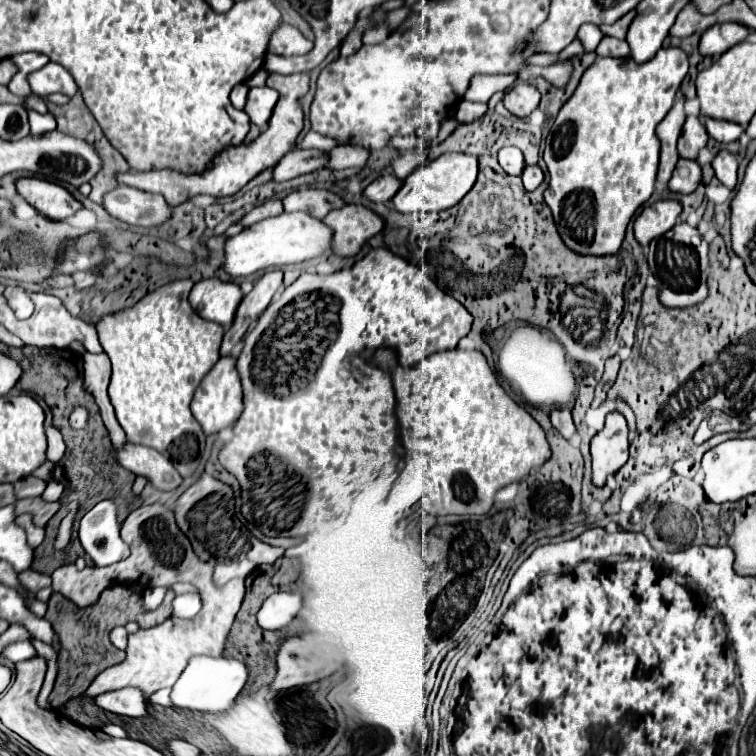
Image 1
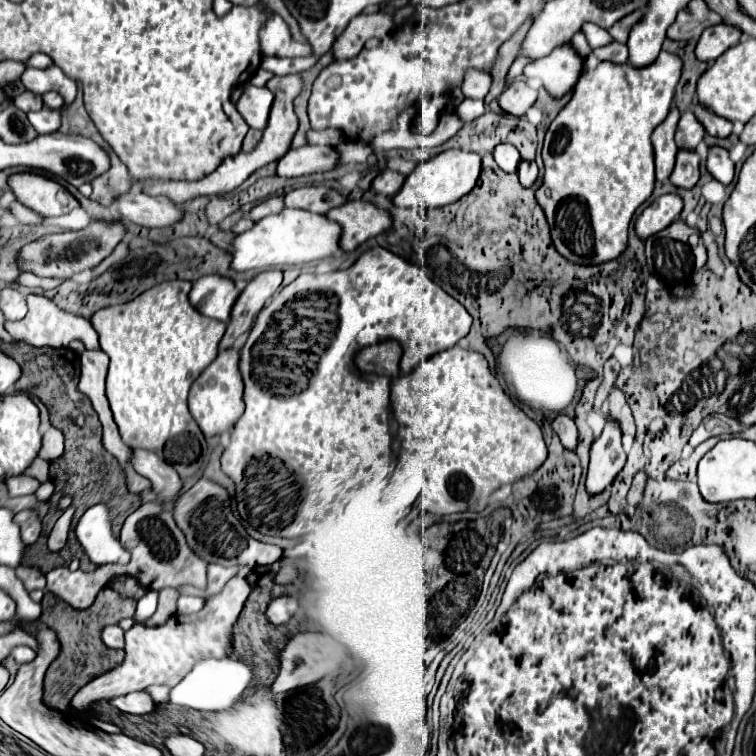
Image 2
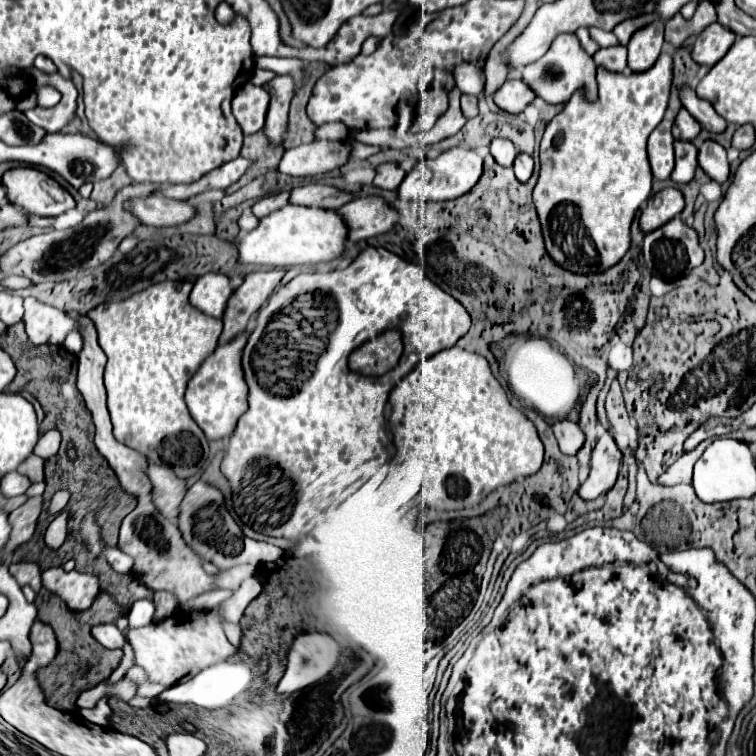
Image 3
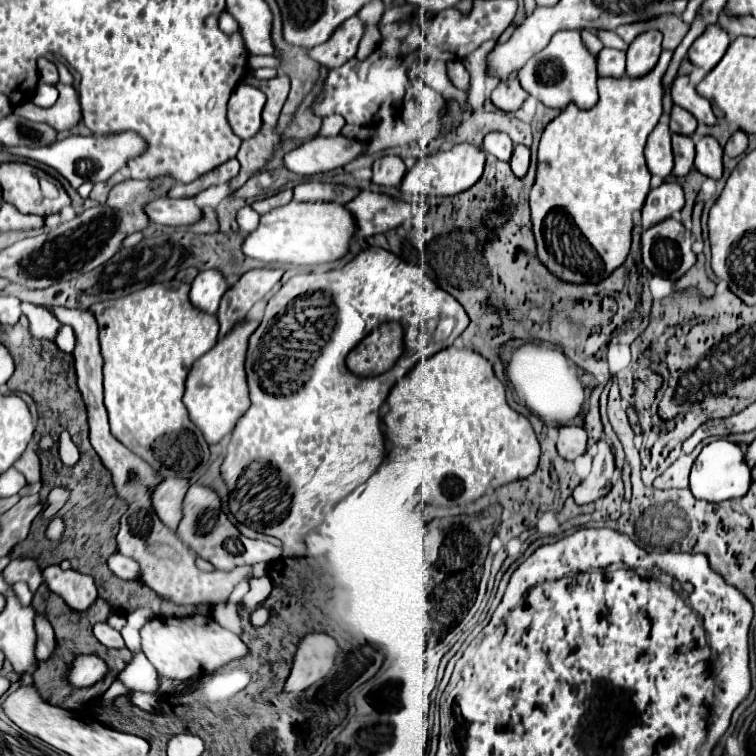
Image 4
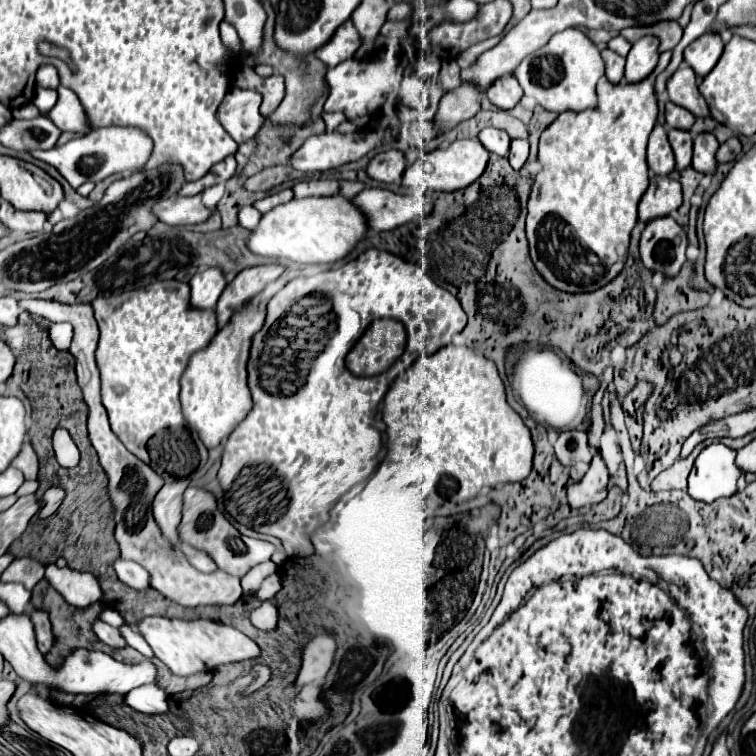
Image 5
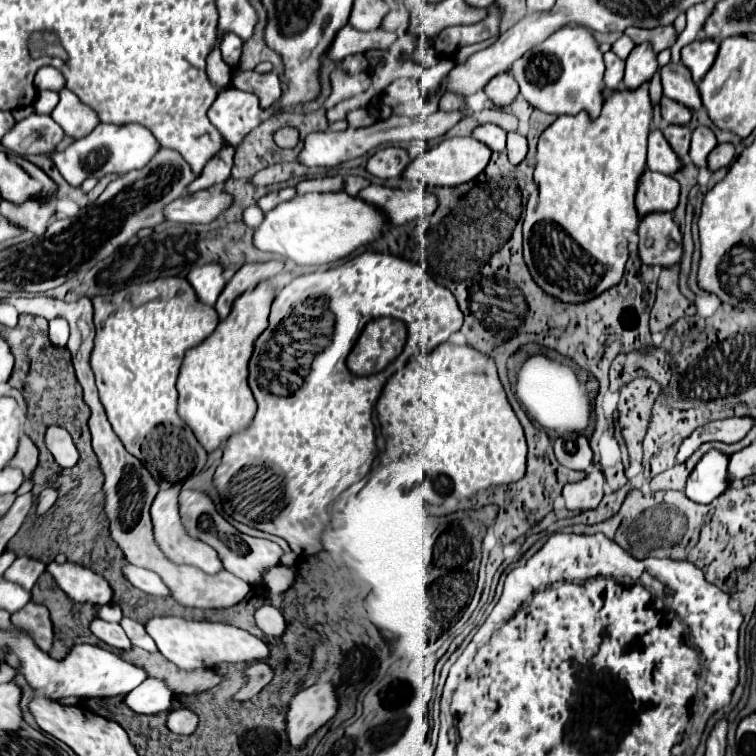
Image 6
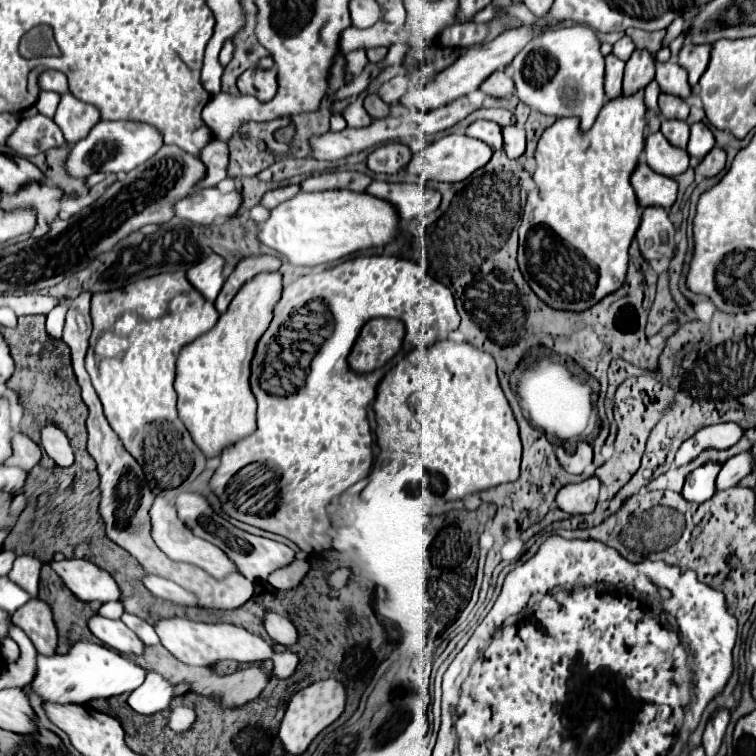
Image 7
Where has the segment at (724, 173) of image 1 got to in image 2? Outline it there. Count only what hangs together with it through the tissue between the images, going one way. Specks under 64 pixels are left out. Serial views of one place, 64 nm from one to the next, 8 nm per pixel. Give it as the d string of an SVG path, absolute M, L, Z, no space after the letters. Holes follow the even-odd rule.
M718 146L710 148L706 166L708 166L708 172L710 172L718 182L722 182L722 184L728 186L728 184L734 180L734 162L730 160L728 150L718 148Z

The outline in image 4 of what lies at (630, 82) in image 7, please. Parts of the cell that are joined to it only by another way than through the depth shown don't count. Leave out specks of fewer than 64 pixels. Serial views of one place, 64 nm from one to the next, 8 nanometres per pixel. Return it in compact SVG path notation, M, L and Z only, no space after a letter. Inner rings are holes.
M648 30L638 34L634 42L628 46L628 60L626 60L626 76L644 76L648 74L662 52L662 32Z

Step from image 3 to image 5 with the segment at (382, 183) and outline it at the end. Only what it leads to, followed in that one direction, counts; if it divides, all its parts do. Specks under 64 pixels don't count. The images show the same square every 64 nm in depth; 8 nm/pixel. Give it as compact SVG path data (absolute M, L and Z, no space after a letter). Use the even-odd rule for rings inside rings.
M398 150L380 152L368 164L368 176L372 180L384 182L384 184L398 182L402 178L404 170L406 170L406 160L404 160L404 154Z

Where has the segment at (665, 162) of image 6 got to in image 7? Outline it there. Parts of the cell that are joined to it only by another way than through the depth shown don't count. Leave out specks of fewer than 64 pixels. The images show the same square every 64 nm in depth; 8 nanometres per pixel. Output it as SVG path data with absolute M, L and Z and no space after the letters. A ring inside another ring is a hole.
M654 132L646 138L644 154L646 154L646 164L654 172L670 178L686 172L686 168L690 166L690 156L686 154L686 150L672 148L672 144L668 144L668 140L664 140L660 132Z

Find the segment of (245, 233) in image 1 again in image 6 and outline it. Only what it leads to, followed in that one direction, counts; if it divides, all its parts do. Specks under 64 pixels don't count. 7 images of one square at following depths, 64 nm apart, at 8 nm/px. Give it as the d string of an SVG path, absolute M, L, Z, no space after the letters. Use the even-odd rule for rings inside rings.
M346 192L304 194L266 212L264 222L254 230L254 246L262 252L292 258L300 266L320 266L346 258L356 248L372 242L380 236L382 226L380 216L376 216L368 204Z

